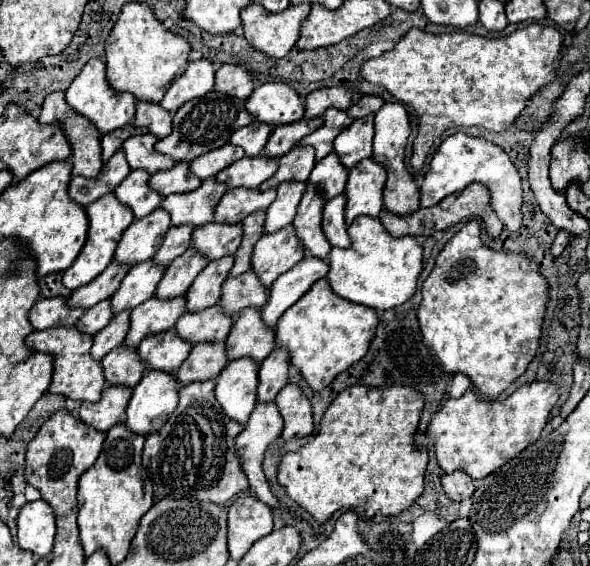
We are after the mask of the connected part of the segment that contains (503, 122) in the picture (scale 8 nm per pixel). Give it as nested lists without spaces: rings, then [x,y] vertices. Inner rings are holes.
[[[529,24],[515,30],[509,36],[501,38],[485,38],[467,34],[463,30],[455,30],[449,34],[427,34],[419,28],[411,28],[393,50],[383,52],[379,58],[371,58],[363,64],[361,76],[373,84],[385,86],[399,102],[411,106],[419,116],[419,134],[413,142],[411,166],[421,170],[433,142],[447,130],[453,128],[469,128],[481,126],[493,132],[503,132],[509,128],[515,118],[525,108],[525,102],[537,94],[543,86],[551,84],[557,76],[555,60],[559,58],[563,48],[563,36],[549,26]]]

